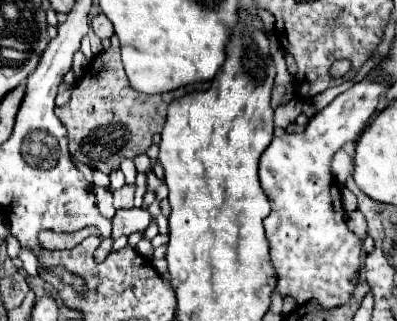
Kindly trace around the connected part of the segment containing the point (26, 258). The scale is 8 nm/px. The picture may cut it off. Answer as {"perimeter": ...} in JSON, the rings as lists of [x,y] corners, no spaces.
{"perimeter":[[[21,250],[21,254],[19,254],[19,258],[21,258],[21,262],[23,262],[23,268],[25,268],[25,272],[29,274],[29,278],[37,278],[39,274],[37,274],[37,258],[35,258],[35,254],[31,252],[31,250]]]}

